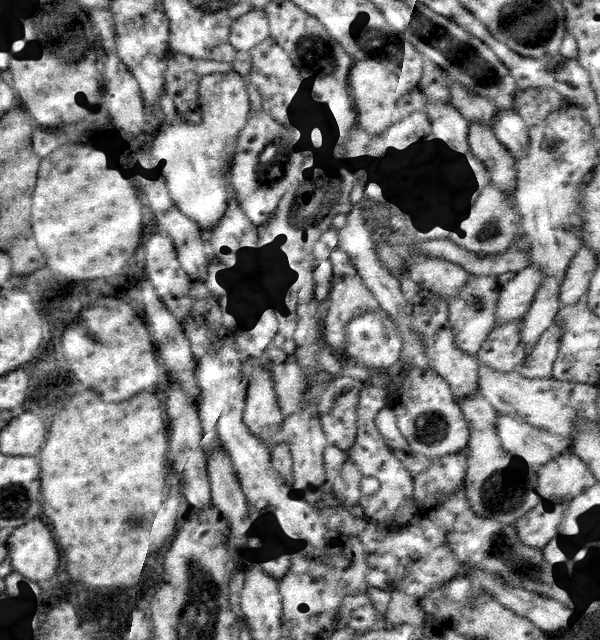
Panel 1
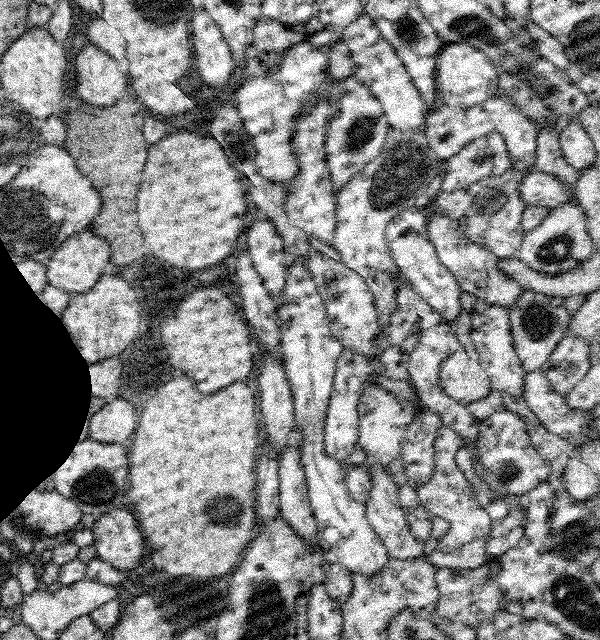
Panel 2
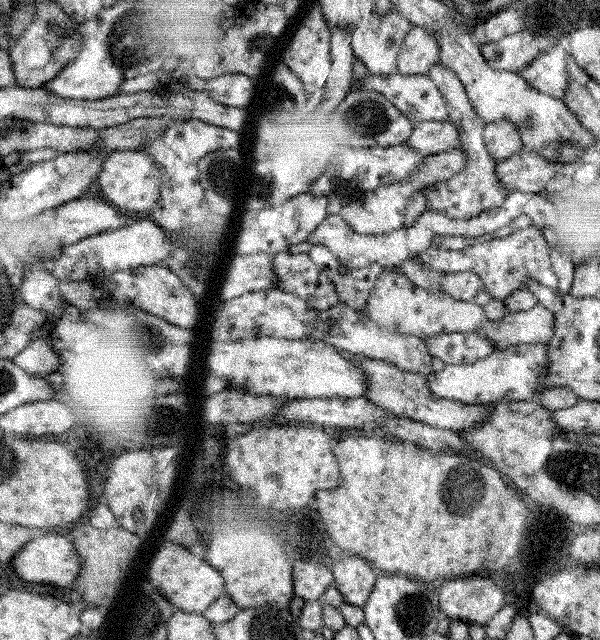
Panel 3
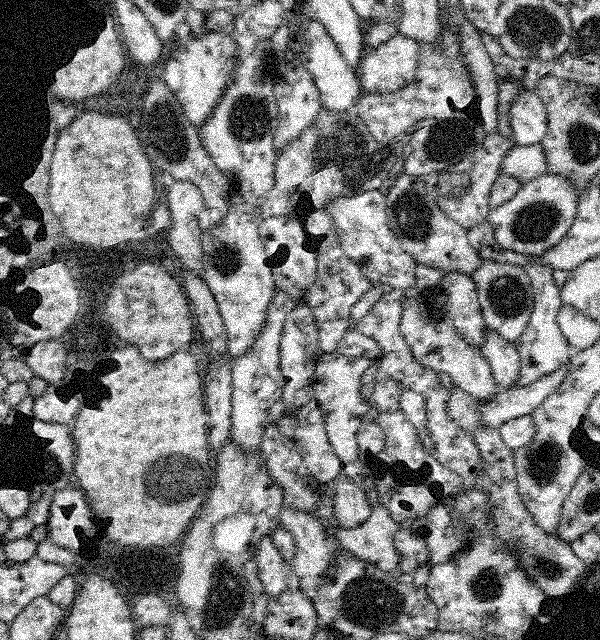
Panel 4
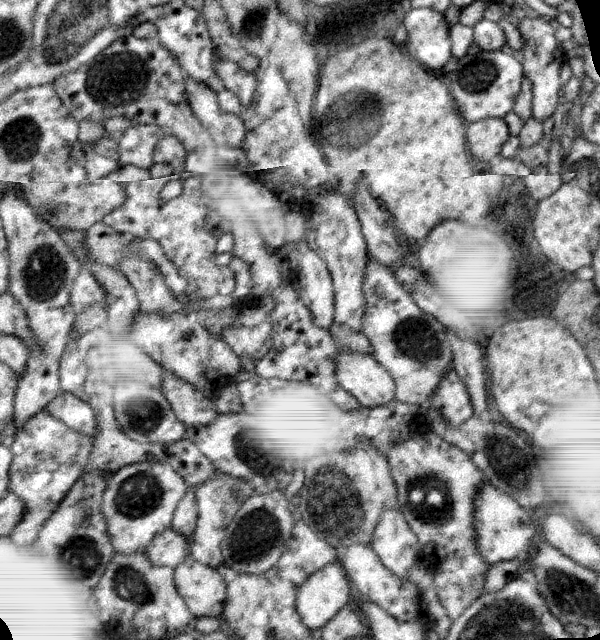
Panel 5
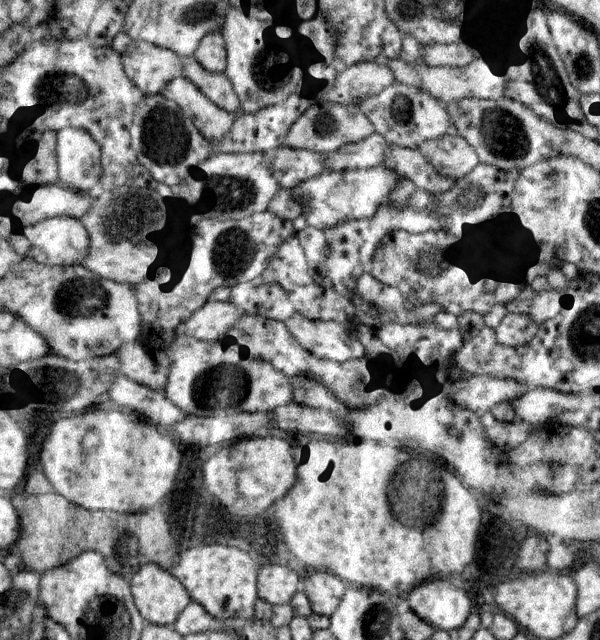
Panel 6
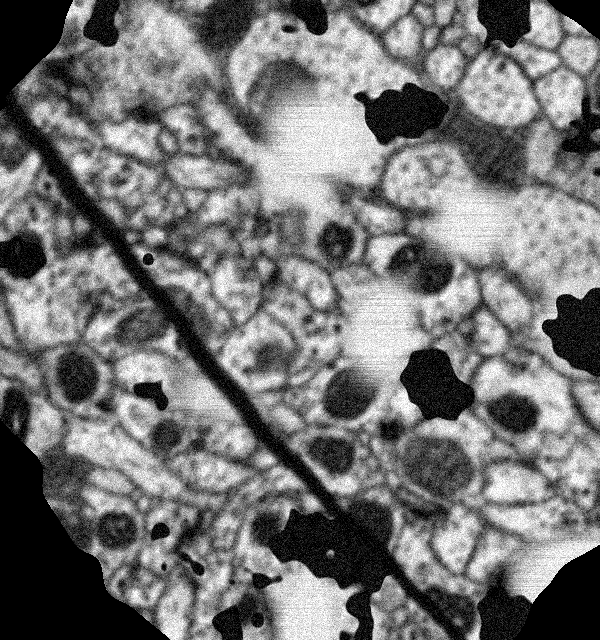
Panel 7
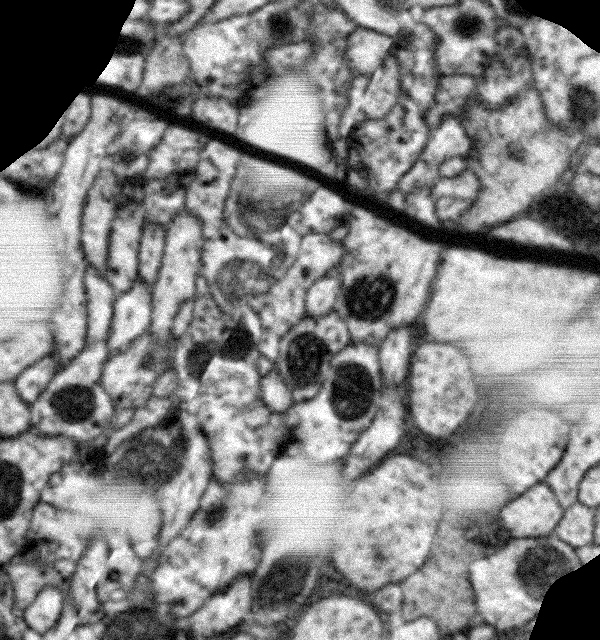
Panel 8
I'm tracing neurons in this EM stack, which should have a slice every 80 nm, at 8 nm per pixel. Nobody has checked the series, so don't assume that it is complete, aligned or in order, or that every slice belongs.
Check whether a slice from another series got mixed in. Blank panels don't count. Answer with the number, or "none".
none

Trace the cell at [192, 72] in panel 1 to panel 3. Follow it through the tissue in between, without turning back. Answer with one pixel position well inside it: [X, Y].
[40, 356]

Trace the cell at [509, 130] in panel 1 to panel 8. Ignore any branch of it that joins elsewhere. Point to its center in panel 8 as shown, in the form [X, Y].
[1, 412]

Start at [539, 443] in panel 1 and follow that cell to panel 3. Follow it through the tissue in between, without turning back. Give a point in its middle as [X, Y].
[502, 140]

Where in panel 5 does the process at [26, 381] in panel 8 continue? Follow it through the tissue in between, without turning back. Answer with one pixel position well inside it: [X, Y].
[217, 499]

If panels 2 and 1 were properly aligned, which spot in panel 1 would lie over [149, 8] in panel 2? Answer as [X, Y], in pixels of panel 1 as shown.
[57, 43]

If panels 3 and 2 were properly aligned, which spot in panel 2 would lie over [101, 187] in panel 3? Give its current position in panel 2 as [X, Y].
[450, 46]

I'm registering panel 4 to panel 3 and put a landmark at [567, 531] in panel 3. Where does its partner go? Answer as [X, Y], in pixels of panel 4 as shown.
[160, 590]

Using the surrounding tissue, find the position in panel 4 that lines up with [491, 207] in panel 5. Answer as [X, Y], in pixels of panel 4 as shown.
[106, 351]

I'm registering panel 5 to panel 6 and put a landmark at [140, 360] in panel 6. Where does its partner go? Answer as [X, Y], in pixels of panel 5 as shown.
[445, 422]

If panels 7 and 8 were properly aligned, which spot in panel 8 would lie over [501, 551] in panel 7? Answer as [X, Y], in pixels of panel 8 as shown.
[67, 538]

